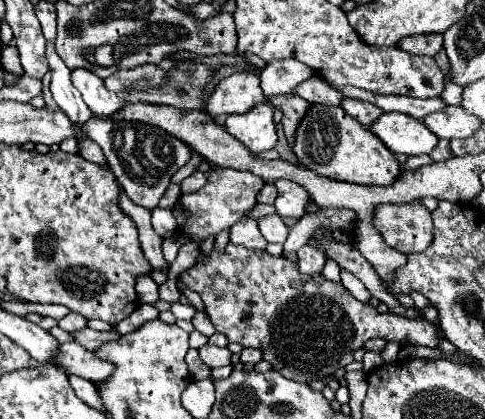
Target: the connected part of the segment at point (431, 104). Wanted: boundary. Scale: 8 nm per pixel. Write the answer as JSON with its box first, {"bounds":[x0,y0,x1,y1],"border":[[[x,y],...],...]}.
{"bounds":[335,86,445,120],"border":[[[337,86],[335,90],[339,90],[343,96],[371,102],[371,104],[379,106],[383,112],[395,110],[395,112],[403,112],[415,120],[423,120],[427,114],[445,108],[445,102],[441,98],[419,100],[419,98],[411,98],[411,96],[385,96],[385,94],[373,94],[369,90],[355,88],[355,86]]]}

